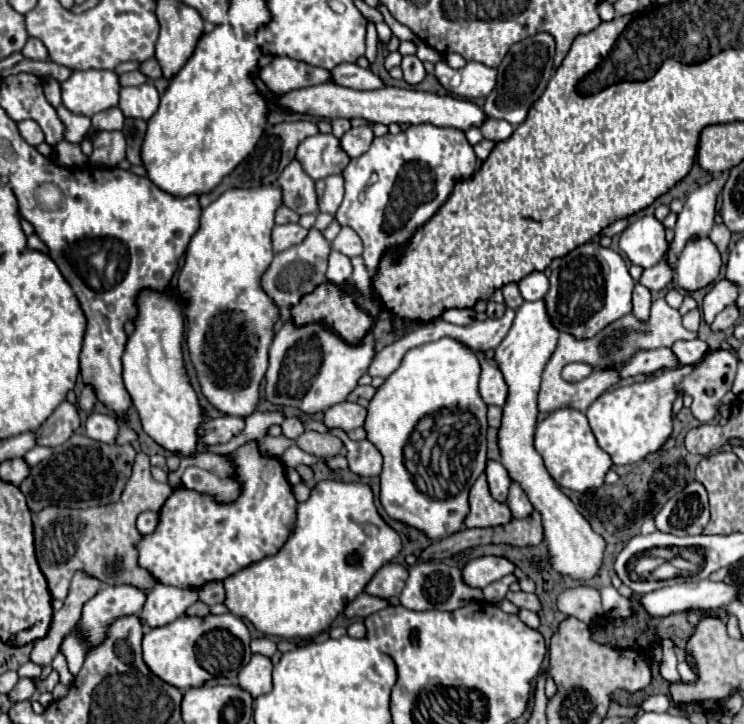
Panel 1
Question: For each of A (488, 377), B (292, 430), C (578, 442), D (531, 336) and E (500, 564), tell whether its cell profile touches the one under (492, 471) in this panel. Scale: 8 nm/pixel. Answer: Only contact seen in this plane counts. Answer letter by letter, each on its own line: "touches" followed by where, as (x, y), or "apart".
A: apart
B: apart
C: apart
D: touches (507, 470)
E: apart

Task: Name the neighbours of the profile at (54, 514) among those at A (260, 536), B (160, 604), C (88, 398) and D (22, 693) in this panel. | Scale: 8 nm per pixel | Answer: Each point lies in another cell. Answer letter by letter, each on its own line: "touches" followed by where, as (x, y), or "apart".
A: touches (142, 566)
B: touches (152, 586)
C: apart
D: apart

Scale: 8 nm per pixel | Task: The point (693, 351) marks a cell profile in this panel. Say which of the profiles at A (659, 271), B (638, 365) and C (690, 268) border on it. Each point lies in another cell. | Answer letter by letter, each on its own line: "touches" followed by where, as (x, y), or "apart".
A: apart
B: touches (677, 356)
C: apart

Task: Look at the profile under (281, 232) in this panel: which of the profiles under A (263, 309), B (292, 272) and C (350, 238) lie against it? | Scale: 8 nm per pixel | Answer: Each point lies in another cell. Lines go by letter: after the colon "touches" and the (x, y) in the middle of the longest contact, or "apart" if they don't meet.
A: touches (271, 239)
B: touches (295, 245)
C: apart

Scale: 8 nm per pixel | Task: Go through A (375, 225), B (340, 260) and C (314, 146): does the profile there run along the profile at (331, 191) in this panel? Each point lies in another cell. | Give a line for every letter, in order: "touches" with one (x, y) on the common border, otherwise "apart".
A: touches (343, 195)
B: apart
C: touches (328, 176)

